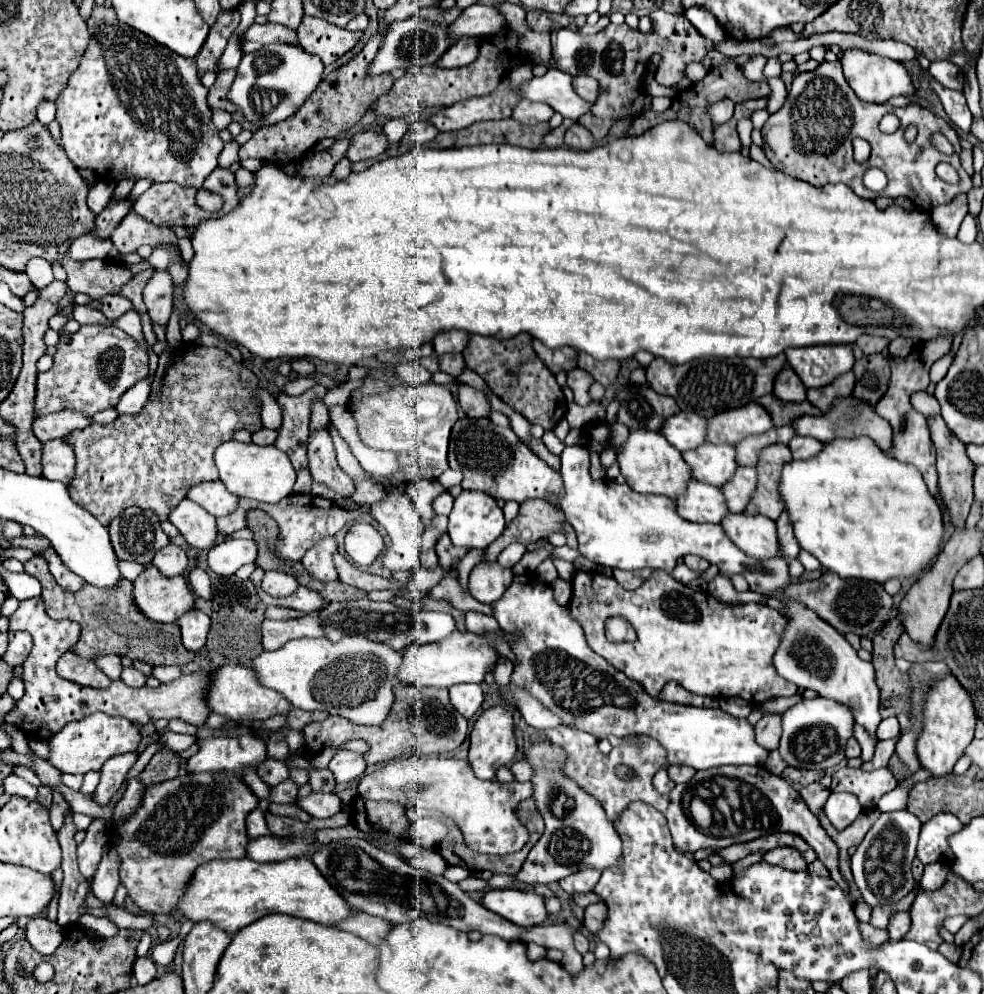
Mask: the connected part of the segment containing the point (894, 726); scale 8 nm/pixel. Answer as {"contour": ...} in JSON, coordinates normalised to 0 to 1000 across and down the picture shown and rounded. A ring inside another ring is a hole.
{"contour":[[[899,722],[895,724],[893,732],[891,732],[891,742],[893,744],[901,744],[901,742],[908,742],[914,738],[914,726],[912,722]]]}

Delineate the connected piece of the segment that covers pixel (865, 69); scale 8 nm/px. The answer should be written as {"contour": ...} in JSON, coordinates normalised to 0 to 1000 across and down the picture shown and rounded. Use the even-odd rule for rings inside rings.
{"contour":[[[873,48],[861,50],[855,58],[857,64],[857,74],[863,82],[863,87],[867,89],[867,93],[877,101],[877,103],[887,103],[887,105],[899,105],[903,99],[908,97],[926,97],[930,93],[928,82],[924,72],[920,70],[920,66],[912,60],[905,58],[897,58],[885,52],[877,52]]]}

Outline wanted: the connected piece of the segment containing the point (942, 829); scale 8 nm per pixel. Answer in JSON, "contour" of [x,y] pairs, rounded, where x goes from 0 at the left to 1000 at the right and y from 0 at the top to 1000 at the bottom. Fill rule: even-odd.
{"contour":[[[968,819],[948,821],[948,825],[940,827],[936,833],[934,849],[932,849],[932,863],[938,869],[966,865],[968,859],[964,853],[964,841],[968,841],[971,837],[977,837],[977,835],[979,835],[979,829]]]}

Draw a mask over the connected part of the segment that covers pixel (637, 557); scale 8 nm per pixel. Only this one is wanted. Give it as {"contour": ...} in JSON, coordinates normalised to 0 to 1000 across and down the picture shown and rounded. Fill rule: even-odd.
{"contour":[[[578,449],[568,461],[576,497],[572,503],[562,503],[562,509],[568,509],[574,515],[576,525],[586,537],[588,555],[603,567],[631,573],[670,571],[682,577],[690,561],[696,557],[708,557],[723,567],[729,567],[735,579],[755,577],[761,592],[777,600],[784,600],[790,592],[802,588],[800,563],[765,563],[757,559],[757,555],[743,545],[733,527],[704,527],[688,517],[686,505],[678,499],[649,497],[637,487],[629,489],[623,483],[603,483],[600,455],[595,449]]]}

